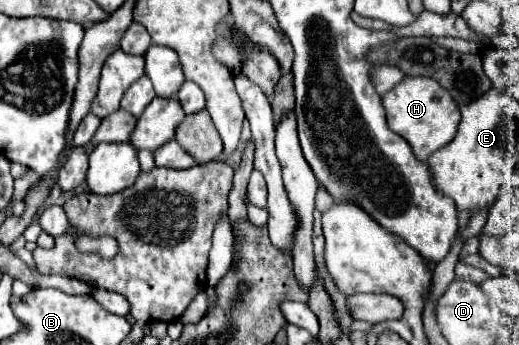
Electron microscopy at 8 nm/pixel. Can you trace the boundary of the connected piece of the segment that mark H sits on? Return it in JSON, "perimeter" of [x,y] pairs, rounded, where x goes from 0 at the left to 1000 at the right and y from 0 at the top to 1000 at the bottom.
{"perimeter":[[[782,223],[736,287],[744,287],[748,368],[790,414],[794,443],[809,467],[821,467],[829,443],[855,426],[867,403],[875,403],[882,380],[888,351],[884,313],[879,299],[871,299],[871,275],[863,275],[863,264],[855,264],[855,252],[848,252],[848,241],[832,229]]]}

